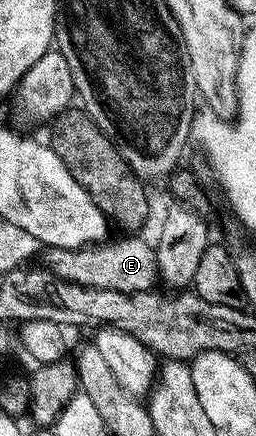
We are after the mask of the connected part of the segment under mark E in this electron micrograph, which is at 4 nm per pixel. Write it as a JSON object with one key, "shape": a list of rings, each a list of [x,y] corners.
{"shape":[[[125,235],[114,245],[98,243],[83,249],[49,249],[50,272],[62,281],[74,281],[83,287],[99,287],[107,291],[124,293],[148,293],[158,284],[157,250],[141,238],[141,235]]]}

